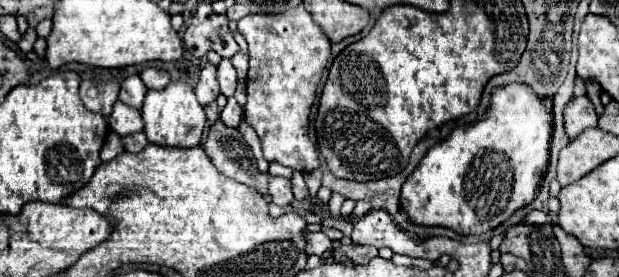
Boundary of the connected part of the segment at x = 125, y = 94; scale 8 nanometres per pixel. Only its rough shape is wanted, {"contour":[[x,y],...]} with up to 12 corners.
{"contour":[[138,75],[122,81],[120,97],[134,109],[140,109],[146,87]]}

